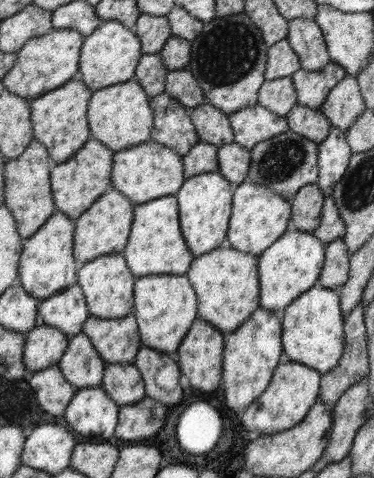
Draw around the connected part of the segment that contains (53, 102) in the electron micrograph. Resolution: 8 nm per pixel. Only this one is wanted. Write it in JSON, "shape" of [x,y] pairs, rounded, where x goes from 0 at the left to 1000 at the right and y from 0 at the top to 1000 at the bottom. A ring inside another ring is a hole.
{"shape":[[[206,161],[83,209],[88,291],[120,308],[144,343],[190,331],[243,287],[233,234],[246,197],[243,186]]]}

